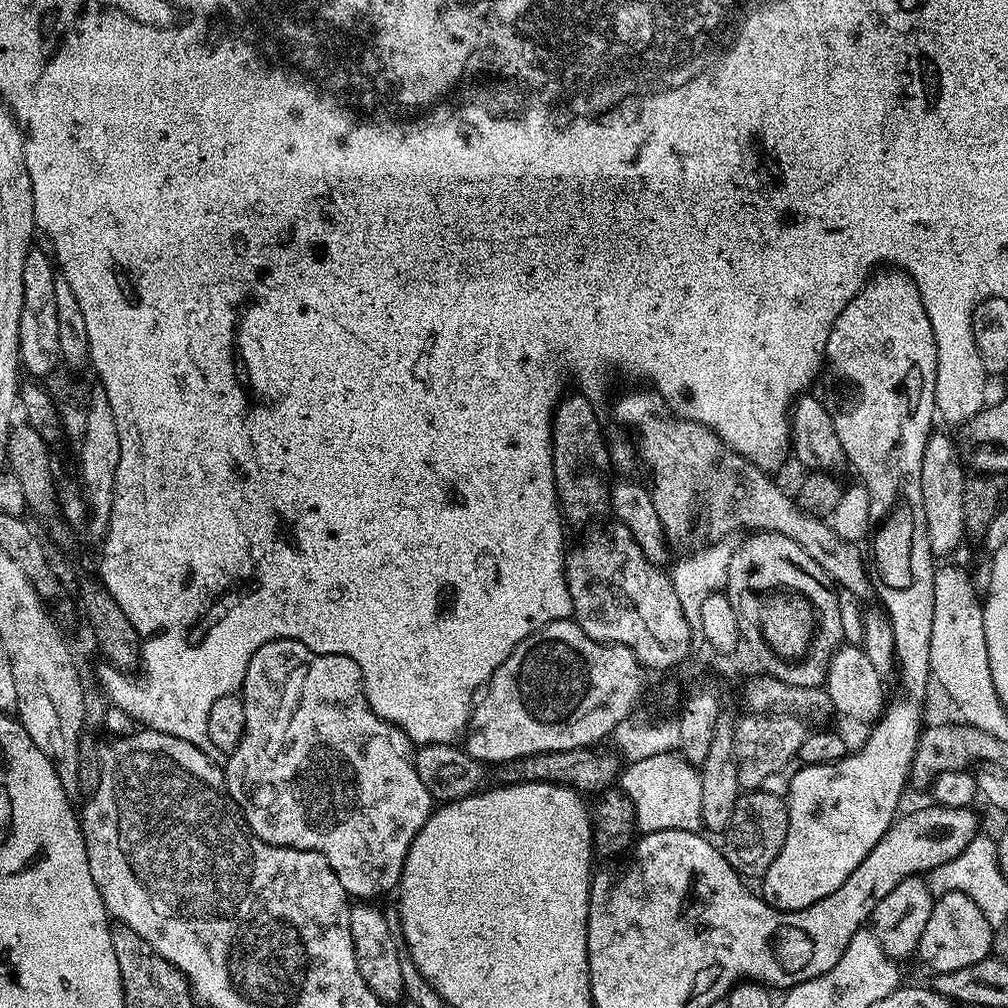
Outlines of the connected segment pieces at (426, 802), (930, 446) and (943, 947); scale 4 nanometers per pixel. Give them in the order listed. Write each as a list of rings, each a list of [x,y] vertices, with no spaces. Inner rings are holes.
[[[271,640],[246,666],[242,699],[245,730],[222,771],[253,837],[279,848],[322,853],[349,897],[376,898],[372,896],[393,891],[418,830],[434,811],[434,801],[418,778],[412,741],[368,705],[358,666],[345,656],[318,654],[297,640]]]
[[[940,430],[933,431],[926,442],[926,454],[922,454],[922,502],[926,510],[926,526],[928,527],[928,537],[933,553],[937,557],[948,556],[966,537],[964,527],[964,482],[966,479],[966,468],[958,455],[957,445]]]
[[[957,892],[938,896],[926,921],[926,930],[922,930],[918,956],[933,973],[962,970],[962,966],[974,966],[974,962],[982,962],[990,955],[993,931],[992,924],[986,922],[986,914],[982,914],[974,898],[966,898],[966,894]]]

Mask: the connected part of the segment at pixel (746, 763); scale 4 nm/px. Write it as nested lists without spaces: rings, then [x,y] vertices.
[[[747,713],[737,721],[735,730],[735,760],[739,768],[739,784],[743,791],[759,791],[763,784],[773,779],[788,764],[788,759],[799,757],[802,742],[808,736],[809,725],[798,716],[768,716]]]

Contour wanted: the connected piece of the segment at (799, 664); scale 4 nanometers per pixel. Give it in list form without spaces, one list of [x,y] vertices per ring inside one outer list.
[[[758,532],[749,537],[749,540],[735,545],[726,585],[730,606],[734,606],[734,614],[738,614],[743,643],[752,647],[753,654],[764,667],[761,669],[767,675],[803,688],[823,685],[828,675],[828,663],[846,636],[841,605],[838,600],[836,602],[835,594],[828,589],[829,581],[826,579],[825,570],[818,566],[818,562],[814,562],[814,558],[810,558],[810,554],[806,554],[806,550],[802,550],[802,546],[798,546],[798,542],[790,542],[790,538],[782,534]]]

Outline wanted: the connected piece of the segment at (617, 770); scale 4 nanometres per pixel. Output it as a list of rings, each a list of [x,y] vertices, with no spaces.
[[[604,746],[575,748],[565,752],[543,752],[526,756],[522,760],[508,760],[504,764],[495,765],[494,772],[501,785],[529,784],[530,782],[546,782],[547,784],[565,784],[567,788],[575,788],[581,794],[598,794],[608,790],[617,783],[622,772],[622,760],[615,751],[607,752]]]

